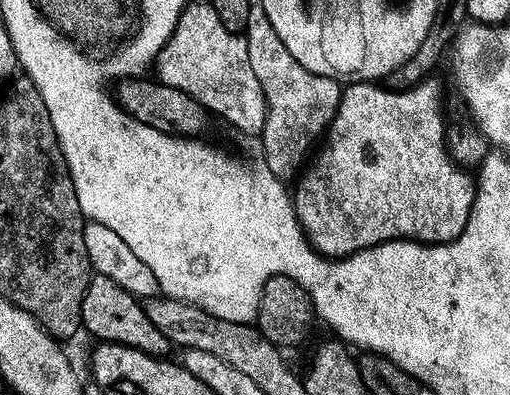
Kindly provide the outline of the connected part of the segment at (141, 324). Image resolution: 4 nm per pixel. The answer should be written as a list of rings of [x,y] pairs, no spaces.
[[[94,274],[88,288],[84,292],[84,308],[82,309],[82,330],[90,333],[98,342],[115,342],[128,348],[136,348],[153,358],[166,358],[172,343],[152,320],[148,320],[146,307],[133,294],[129,294],[116,280],[108,280],[108,276]]]

